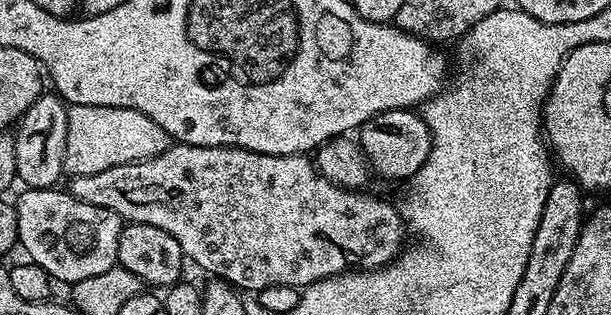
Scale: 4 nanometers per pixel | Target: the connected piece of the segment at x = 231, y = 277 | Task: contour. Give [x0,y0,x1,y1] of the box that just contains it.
[70,142,406,293]

